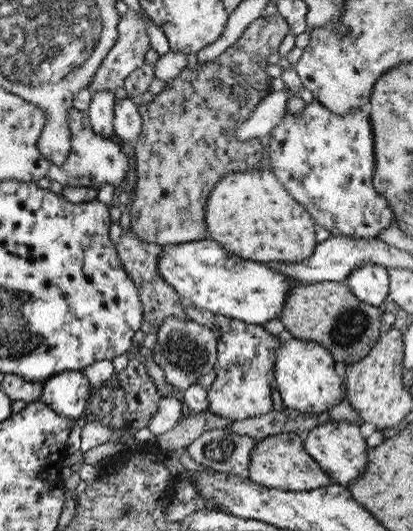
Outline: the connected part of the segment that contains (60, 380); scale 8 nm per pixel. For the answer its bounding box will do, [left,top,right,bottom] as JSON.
[40,370,93,420]

